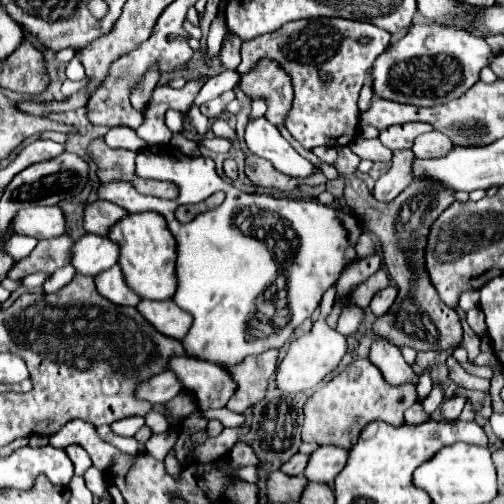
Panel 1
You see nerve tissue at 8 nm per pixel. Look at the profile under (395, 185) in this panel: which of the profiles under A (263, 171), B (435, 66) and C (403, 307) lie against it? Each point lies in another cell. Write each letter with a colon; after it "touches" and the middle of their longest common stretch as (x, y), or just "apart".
A: apart
B: apart
C: touches (393, 198)

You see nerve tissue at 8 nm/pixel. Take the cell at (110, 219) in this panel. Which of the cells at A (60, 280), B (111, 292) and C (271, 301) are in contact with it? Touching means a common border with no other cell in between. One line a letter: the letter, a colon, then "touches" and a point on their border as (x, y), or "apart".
A: apart
B: apart
C: touches (115, 203)

